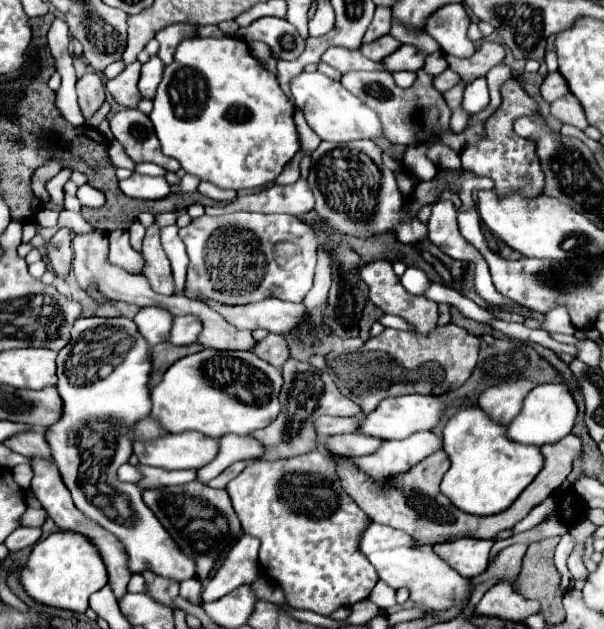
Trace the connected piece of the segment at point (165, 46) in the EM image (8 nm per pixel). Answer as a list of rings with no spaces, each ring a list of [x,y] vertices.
[[[175,23],[175,25],[169,25],[165,27],[163,31],[159,31],[155,37],[157,41],[161,43],[161,49],[159,49],[159,57],[165,61],[165,65],[173,63],[173,55],[175,55],[175,49],[179,47],[179,43],[183,39],[191,39],[191,37],[197,37],[197,27],[195,23],[185,23],[187,27],[181,27],[181,23]]]

